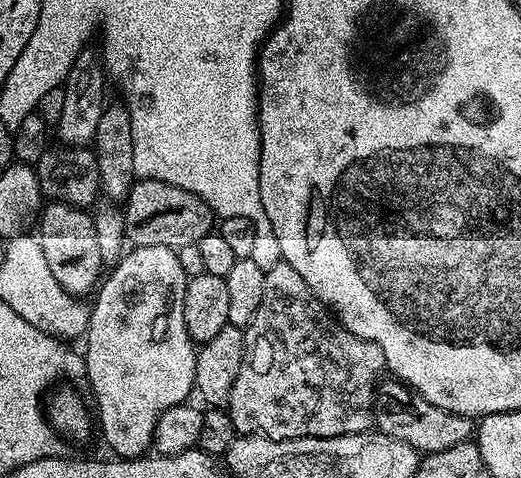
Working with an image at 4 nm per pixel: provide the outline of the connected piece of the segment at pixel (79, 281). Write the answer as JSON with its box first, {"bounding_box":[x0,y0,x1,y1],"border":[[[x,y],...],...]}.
{"bounding_box":[38,201,106,299],"border":[[[61,201],[45,204],[38,213],[38,227],[40,225],[38,236],[47,266],[50,267],[51,274],[70,296],[79,299],[84,297],[83,293],[91,294],[101,284],[102,274],[106,269],[102,254],[98,252],[98,231],[94,227],[92,219],[93,214],[88,209],[79,209]]]}

